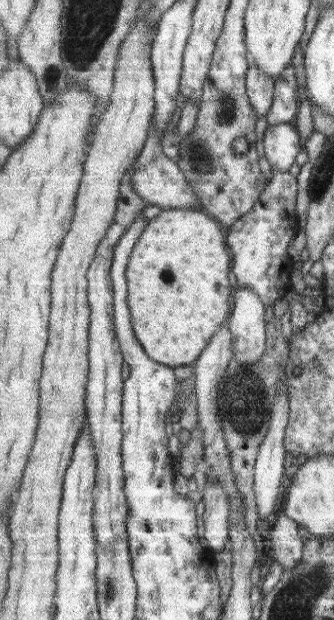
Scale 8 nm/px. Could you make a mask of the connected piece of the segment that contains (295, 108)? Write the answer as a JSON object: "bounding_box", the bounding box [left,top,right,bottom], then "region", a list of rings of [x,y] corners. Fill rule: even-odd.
{"bounding_box":[267,65,303,125],"region":[[[289,65],[285,74],[277,79],[275,105],[267,116],[268,122],[270,125],[295,123],[299,118],[299,112],[301,112],[301,104],[303,104],[297,68],[294,65]]]}

